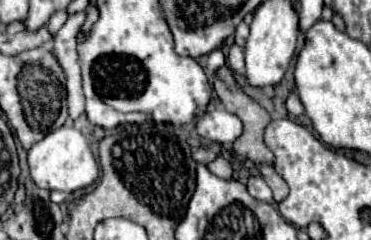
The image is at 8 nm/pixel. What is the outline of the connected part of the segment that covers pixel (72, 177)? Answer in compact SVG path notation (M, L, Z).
M62 125L60 129L46 135L42 141L34 143L27 153L30 177L34 183L48 191L66 191L72 193L76 189L86 189L98 179L98 165L90 151L86 137L74 129L72 125Z

